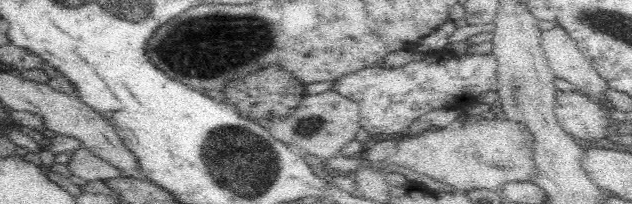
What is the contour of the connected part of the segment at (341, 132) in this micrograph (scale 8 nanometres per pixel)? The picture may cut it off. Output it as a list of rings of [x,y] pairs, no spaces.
[[[334,90],[305,96],[290,115],[266,122],[267,130],[277,140],[288,145],[296,144],[323,161],[339,154],[343,146],[355,139],[361,127],[359,105]]]

